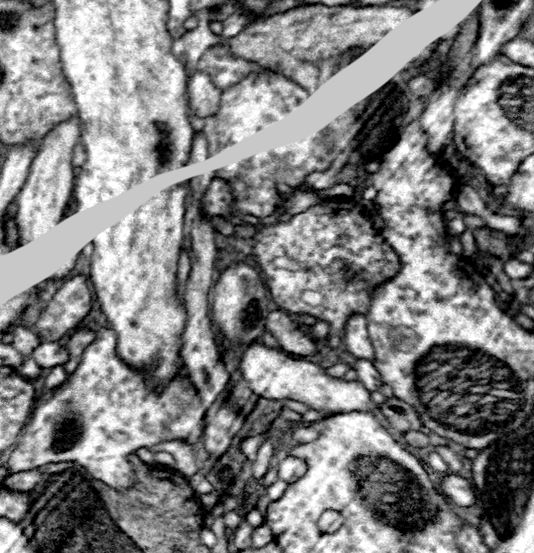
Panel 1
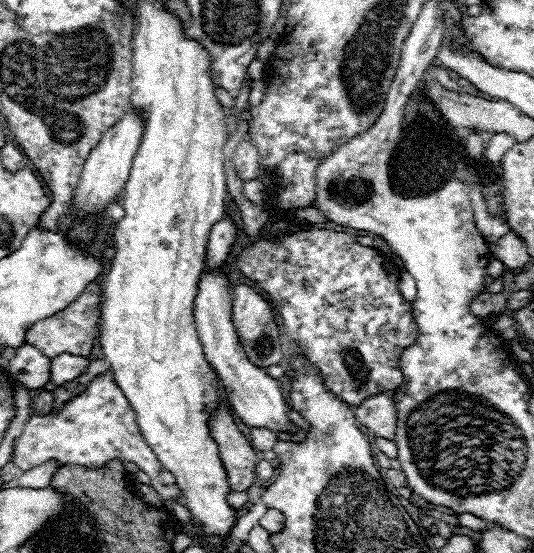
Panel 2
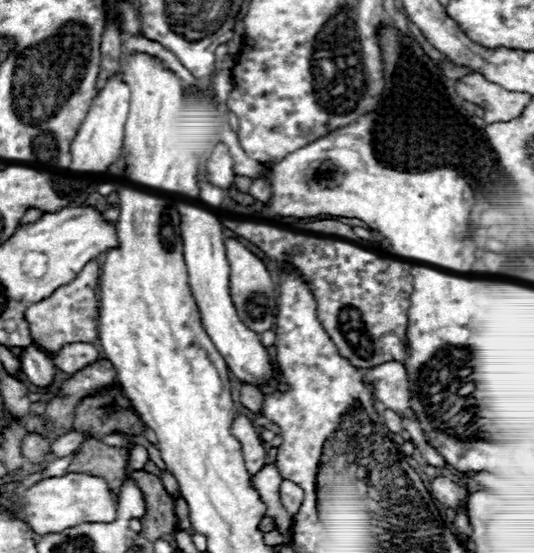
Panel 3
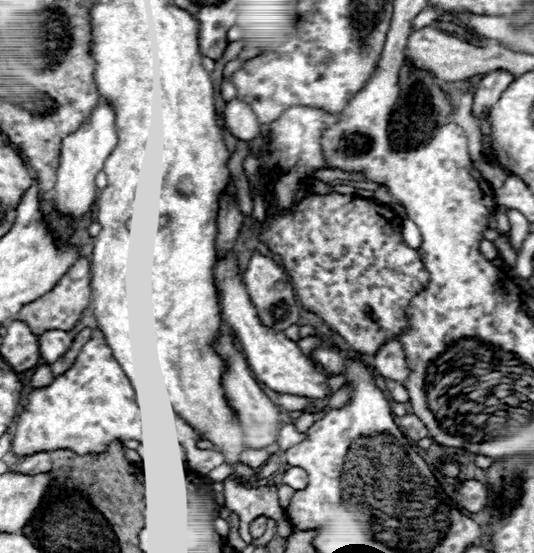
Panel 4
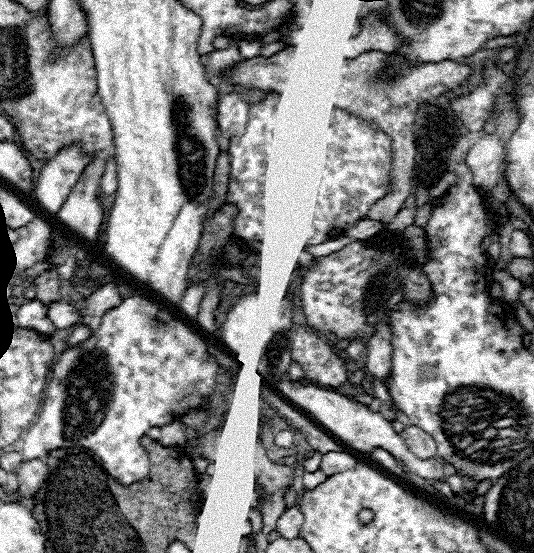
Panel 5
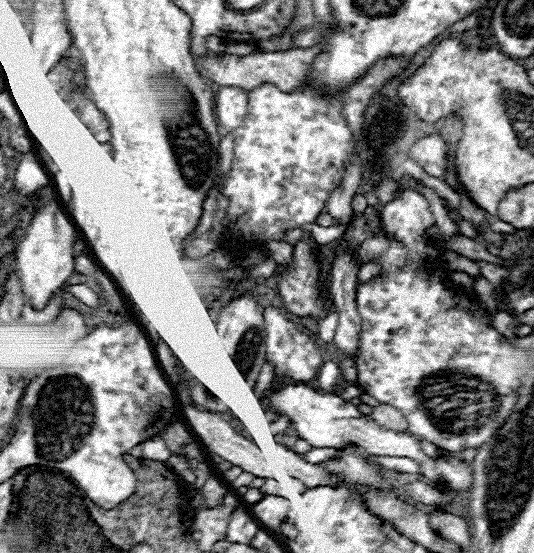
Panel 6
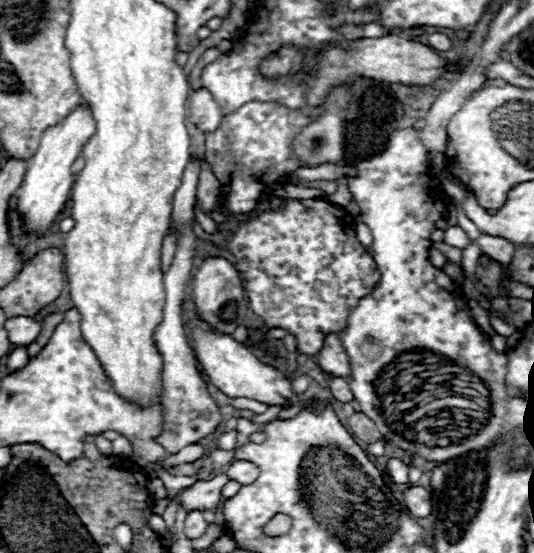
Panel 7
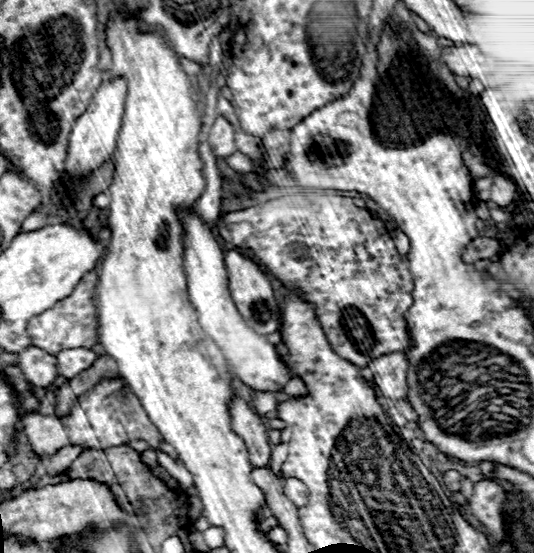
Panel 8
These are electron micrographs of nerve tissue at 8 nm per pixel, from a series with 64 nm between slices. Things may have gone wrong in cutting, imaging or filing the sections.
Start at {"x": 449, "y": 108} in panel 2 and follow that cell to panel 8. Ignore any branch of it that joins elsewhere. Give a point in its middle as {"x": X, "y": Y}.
{"x": 469, "y": 61}

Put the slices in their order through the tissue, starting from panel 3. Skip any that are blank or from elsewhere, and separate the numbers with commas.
3, 8, 2, 4, 7, 1, 5, 6

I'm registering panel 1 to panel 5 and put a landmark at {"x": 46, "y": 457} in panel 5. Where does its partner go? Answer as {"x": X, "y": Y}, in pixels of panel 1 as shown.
{"x": 28, "y": 471}

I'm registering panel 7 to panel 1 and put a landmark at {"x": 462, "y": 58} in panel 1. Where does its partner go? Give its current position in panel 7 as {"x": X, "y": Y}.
{"x": 455, "y": 72}

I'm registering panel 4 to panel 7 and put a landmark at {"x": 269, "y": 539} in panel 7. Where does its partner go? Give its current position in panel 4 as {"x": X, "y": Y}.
{"x": 320, "y": 538}

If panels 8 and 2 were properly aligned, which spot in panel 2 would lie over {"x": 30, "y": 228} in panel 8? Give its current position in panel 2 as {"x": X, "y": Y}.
{"x": 43, "y": 235}

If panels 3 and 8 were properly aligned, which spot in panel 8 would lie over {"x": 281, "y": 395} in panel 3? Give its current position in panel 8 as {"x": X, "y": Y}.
{"x": 287, "y": 394}

